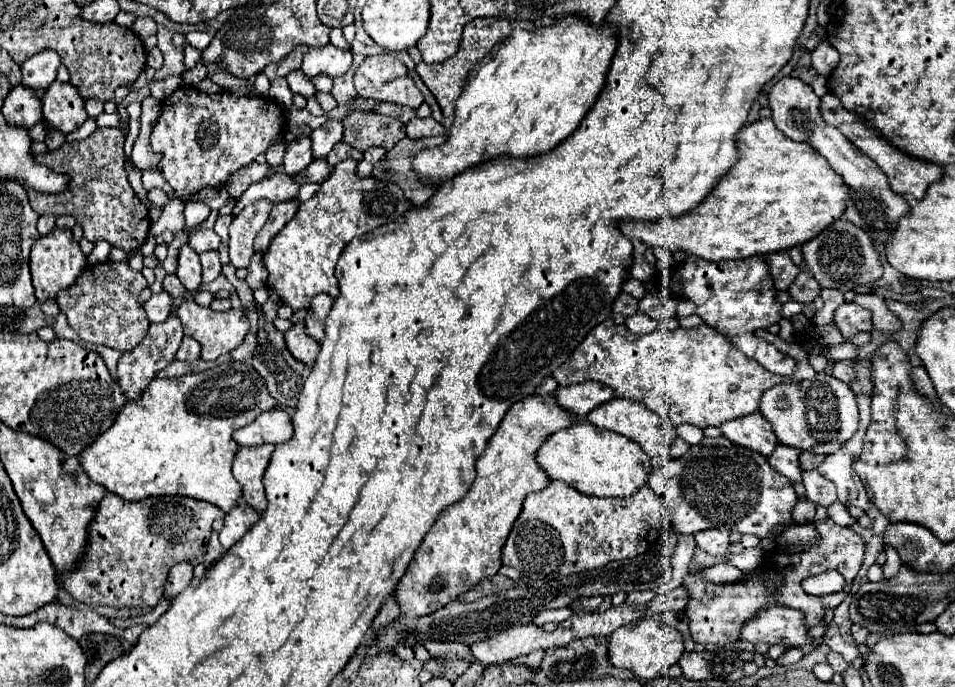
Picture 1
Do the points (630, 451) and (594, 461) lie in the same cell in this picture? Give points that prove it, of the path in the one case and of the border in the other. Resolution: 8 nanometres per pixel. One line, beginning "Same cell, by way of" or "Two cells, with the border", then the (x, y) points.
Same cell, by way of (594, 468)

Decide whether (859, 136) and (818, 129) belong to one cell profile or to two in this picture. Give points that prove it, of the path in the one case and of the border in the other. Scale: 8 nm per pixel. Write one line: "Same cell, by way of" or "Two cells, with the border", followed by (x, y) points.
Two cells, with the border (820, 98), (820, 110), (825, 123), (836, 127), (857, 149), (861, 150), (861, 153), (865, 153), (867, 157), (875, 161), (881, 170)

